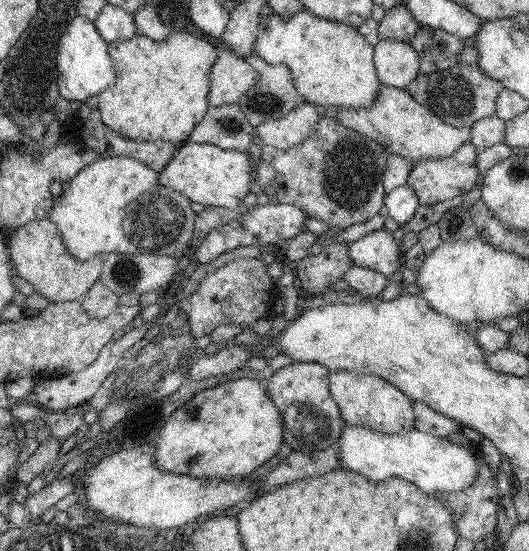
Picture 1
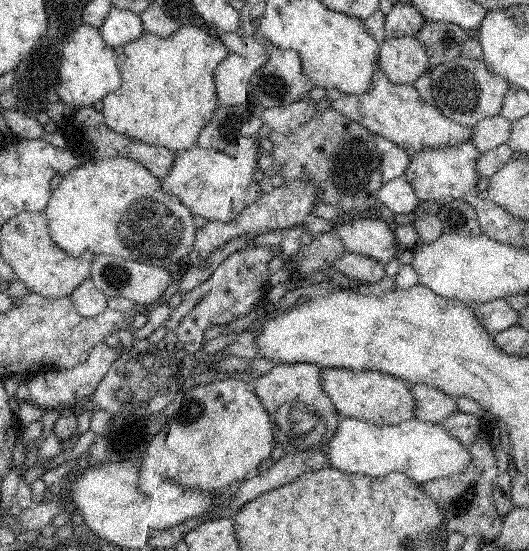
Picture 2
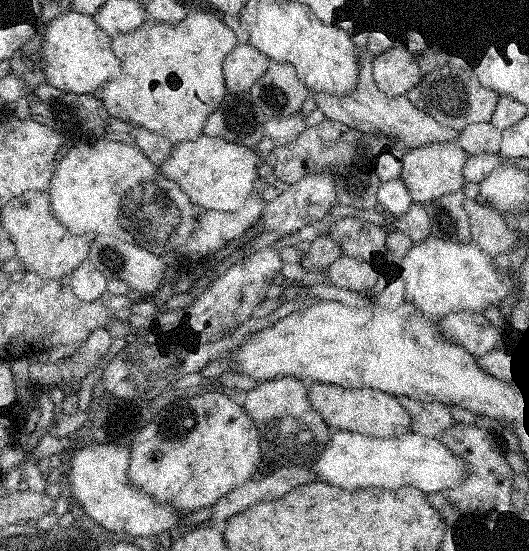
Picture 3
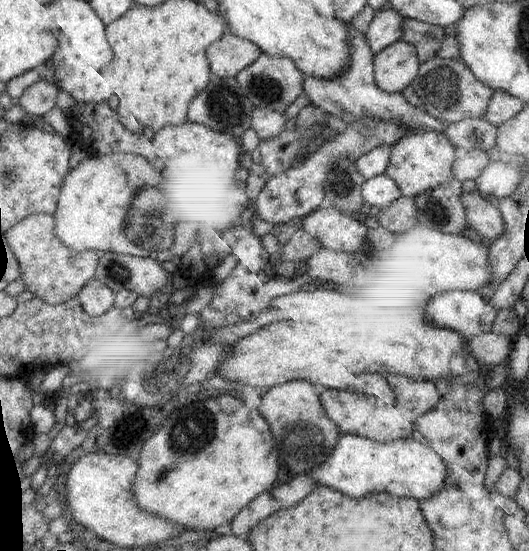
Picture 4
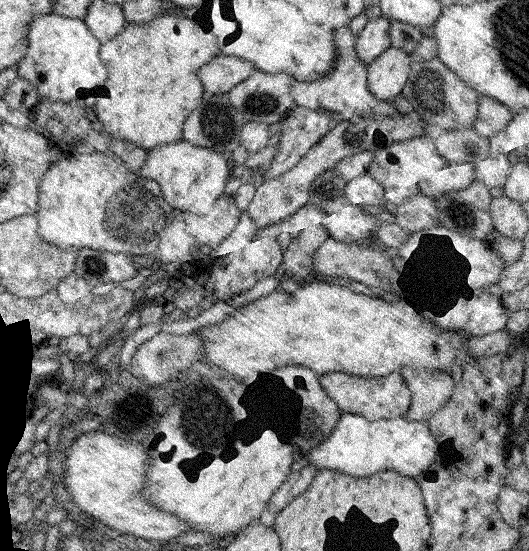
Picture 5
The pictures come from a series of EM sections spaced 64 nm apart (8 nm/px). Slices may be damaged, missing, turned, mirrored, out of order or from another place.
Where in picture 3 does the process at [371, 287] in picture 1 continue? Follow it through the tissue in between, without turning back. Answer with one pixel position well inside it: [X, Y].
[350, 273]

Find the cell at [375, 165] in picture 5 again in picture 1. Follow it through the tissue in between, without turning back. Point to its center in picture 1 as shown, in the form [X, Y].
[434, 180]

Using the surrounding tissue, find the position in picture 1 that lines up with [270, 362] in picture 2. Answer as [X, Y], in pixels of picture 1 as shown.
[278, 360]

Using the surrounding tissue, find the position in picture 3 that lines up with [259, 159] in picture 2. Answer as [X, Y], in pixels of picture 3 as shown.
[263, 169]

